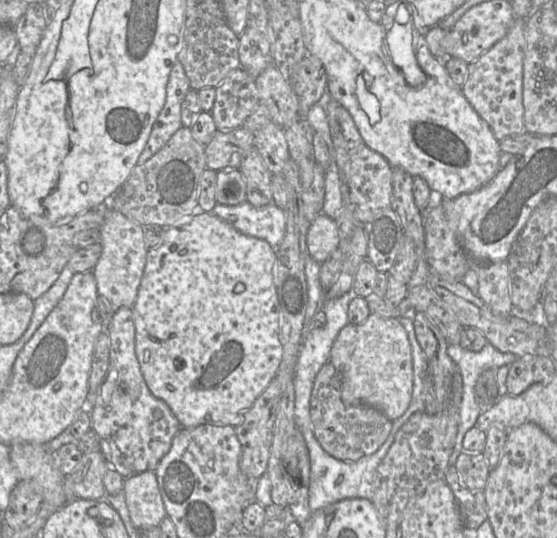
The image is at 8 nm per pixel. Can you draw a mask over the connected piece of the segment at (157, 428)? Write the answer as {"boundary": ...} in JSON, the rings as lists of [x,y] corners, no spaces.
{"boundary":[[[123,306],[114,312],[107,334],[110,337],[109,367],[88,413],[91,429],[99,437],[100,451],[108,466],[126,479],[133,474],[155,471],[181,425],[168,405],[155,397],[145,383],[136,355],[132,308]]]}

